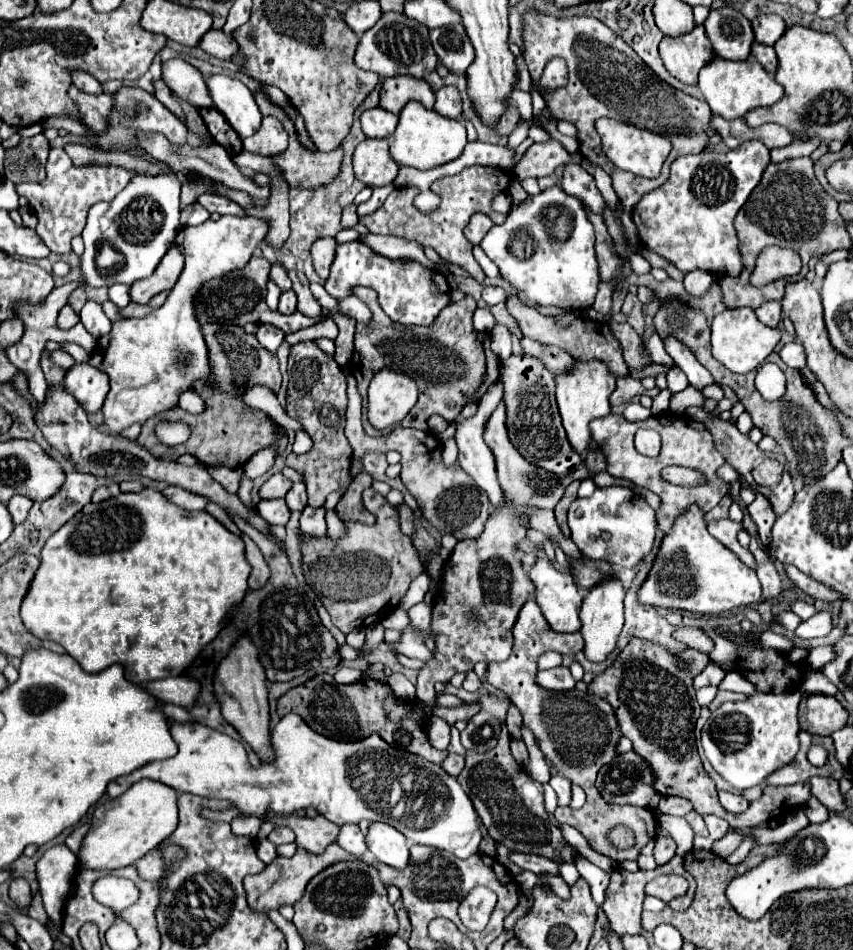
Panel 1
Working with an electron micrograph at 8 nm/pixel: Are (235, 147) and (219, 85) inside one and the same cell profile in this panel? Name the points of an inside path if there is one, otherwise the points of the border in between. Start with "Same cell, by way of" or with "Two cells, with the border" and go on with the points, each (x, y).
Two cells, with the border (214, 107), (225, 116), (225, 119), (227, 119), (229, 125), (231, 125), (231, 127), (238, 133), (238, 136), (241, 139)

